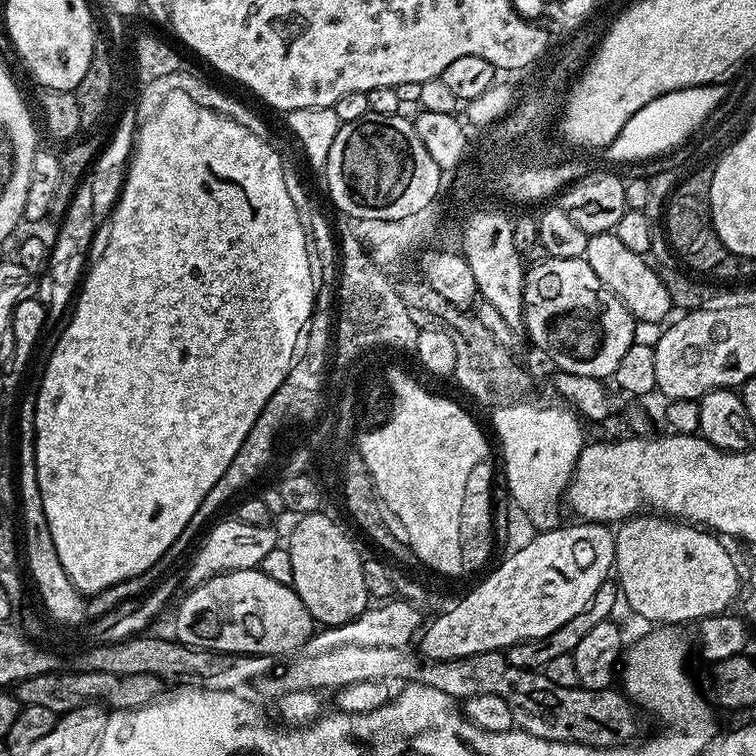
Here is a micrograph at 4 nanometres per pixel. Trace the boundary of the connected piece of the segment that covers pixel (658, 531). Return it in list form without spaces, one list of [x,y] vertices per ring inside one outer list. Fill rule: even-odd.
[[[637,514],[621,523],[614,532],[616,538],[616,563],[614,565],[614,576],[618,581],[618,592],[624,600],[641,616],[644,620],[649,620],[652,626],[681,626],[687,620],[699,622],[708,616],[716,616],[720,613],[727,613],[732,607],[731,604],[737,600],[742,592],[742,576],[740,580],[740,572],[736,569],[736,564],[732,561],[732,556],[728,553],[728,548],[723,539],[719,535],[713,534],[711,531],[705,530],[700,526],[693,526],[687,522],[681,522],[675,518],[669,518],[664,514]]]

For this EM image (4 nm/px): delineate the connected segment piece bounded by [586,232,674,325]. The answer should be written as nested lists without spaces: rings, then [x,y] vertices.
[[[612,232],[589,236],[586,259],[594,274],[598,274],[600,281],[612,289],[613,294],[629,308],[641,325],[669,319],[668,311],[673,311],[674,305],[659,271],[655,267],[651,268],[645,257],[634,254],[634,250],[629,250],[623,242],[618,242]]]

